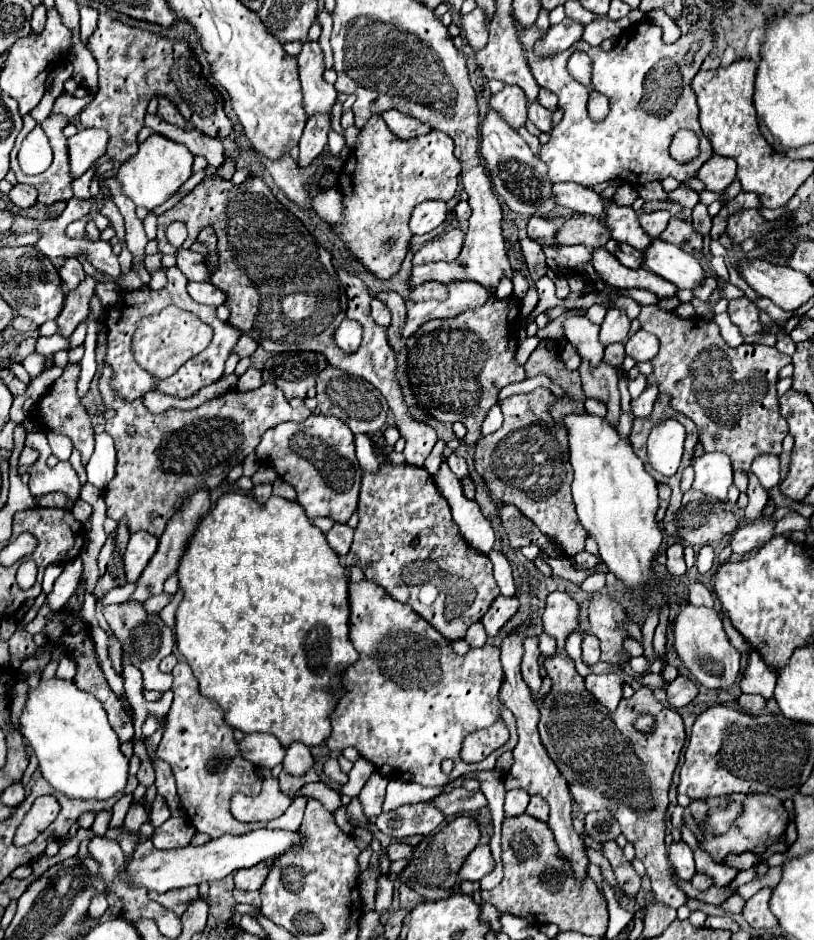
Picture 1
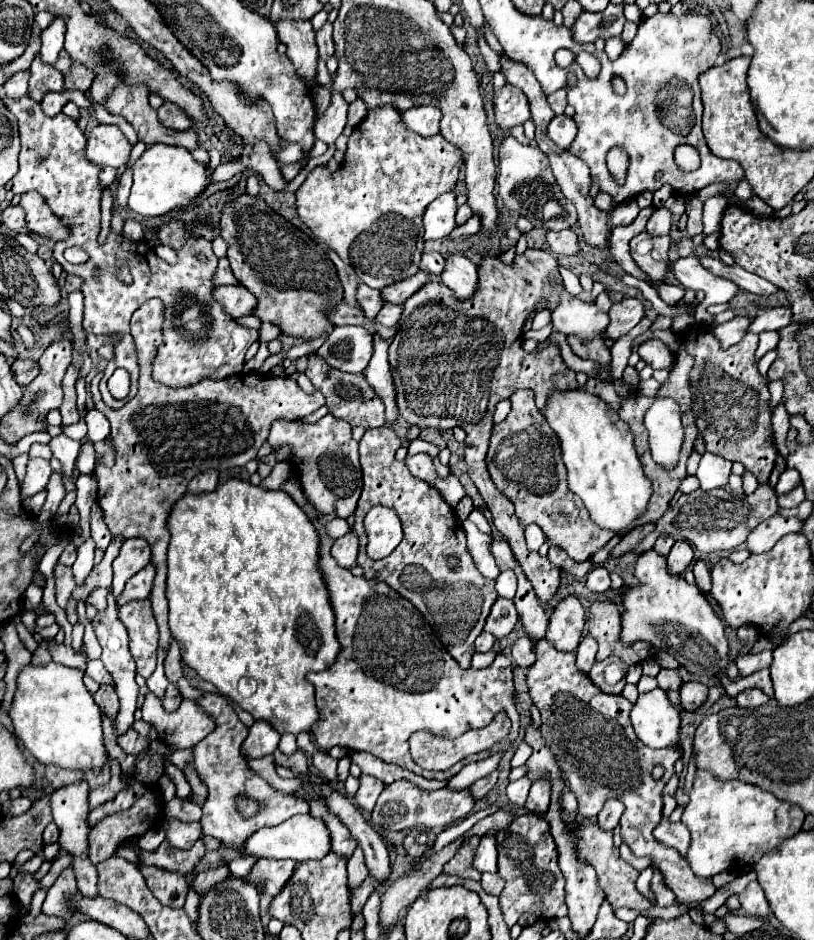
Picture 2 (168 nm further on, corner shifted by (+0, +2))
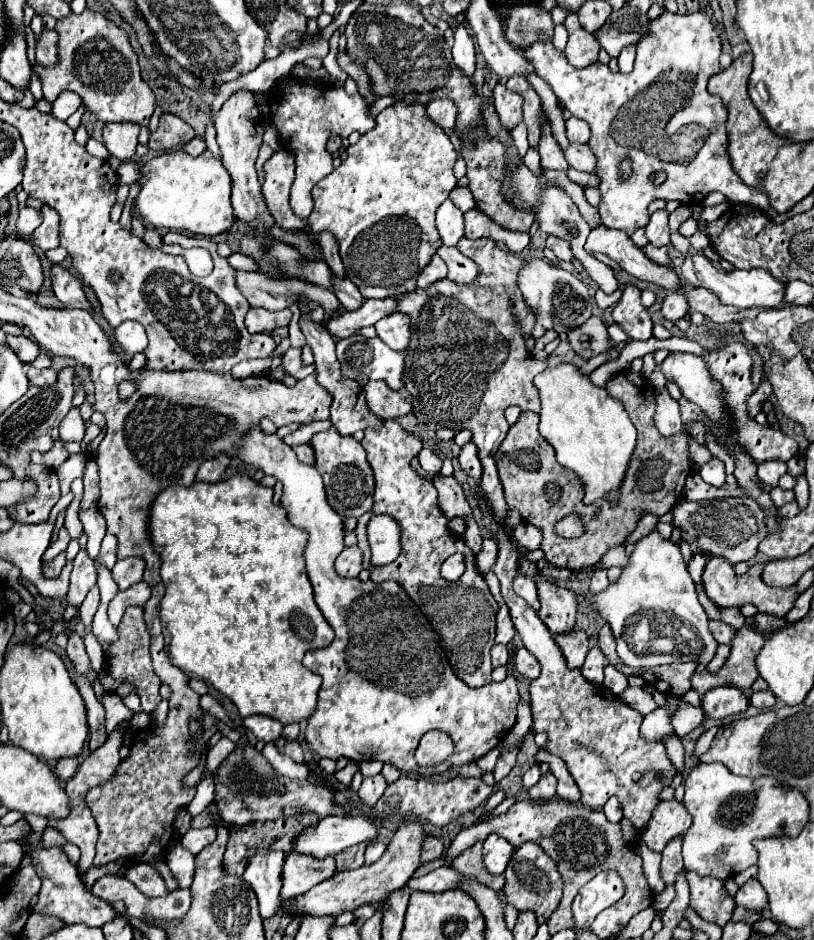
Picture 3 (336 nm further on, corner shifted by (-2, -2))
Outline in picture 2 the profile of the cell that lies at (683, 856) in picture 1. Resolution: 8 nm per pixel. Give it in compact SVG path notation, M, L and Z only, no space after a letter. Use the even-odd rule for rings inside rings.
M662 818L660 826L654 830L654 836L658 842L676 848L680 852L680 856L686 858L686 852L690 848L690 832L682 822L670 822L668 818Z

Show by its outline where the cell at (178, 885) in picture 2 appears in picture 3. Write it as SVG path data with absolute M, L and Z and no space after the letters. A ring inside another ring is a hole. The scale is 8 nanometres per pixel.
M132 864L126 874L124 874L140 892L144 892L144 896L148 898L158 898L158 896L166 896L166 884L162 880L162 876L150 866L150 864Z

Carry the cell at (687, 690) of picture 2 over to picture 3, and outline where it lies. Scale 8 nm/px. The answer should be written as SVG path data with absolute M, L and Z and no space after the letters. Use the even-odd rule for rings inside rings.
M720 686L712 688L702 696L702 710L710 718L728 718L746 712L750 706L748 696L734 686Z

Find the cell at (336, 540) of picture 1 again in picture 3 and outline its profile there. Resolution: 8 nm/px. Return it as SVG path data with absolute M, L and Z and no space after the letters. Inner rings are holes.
M358 546L344 548L344 552L336 560L336 572L342 578L358 578L362 570L362 552Z

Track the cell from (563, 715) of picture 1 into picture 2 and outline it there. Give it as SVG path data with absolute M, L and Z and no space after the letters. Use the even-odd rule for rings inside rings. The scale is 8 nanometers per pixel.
M540 640L536 642L536 662L530 666L526 682L530 686L530 696L542 714L542 736L556 756L568 788L578 798L578 814L594 820L606 800L622 800L626 806L620 818L622 840L636 856L652 860L652 868L662 872L664 884L674 892L676 902L686 904L710 898L716 892L712 880L694 876L688 862L674 852L674 848L654 840L652 834L658 820L662 820L662 788L674 776L674 764L682 756L680 746L660 750L646 748L636 738L628 718L632 704L624 696L612 696L596 688L590 678L576 668L574 660L574 652L558 652L548 640ZM656 766L664 768L660 780L652 778Z

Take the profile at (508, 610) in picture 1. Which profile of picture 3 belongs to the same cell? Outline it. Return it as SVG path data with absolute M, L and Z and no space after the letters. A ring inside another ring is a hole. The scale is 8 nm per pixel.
M500 606L498 610L498 626L496 626L496 644L508 644L512 638L514 638L516 630L514 630L514 624L510 620L510 612L508 612L508 606Z

